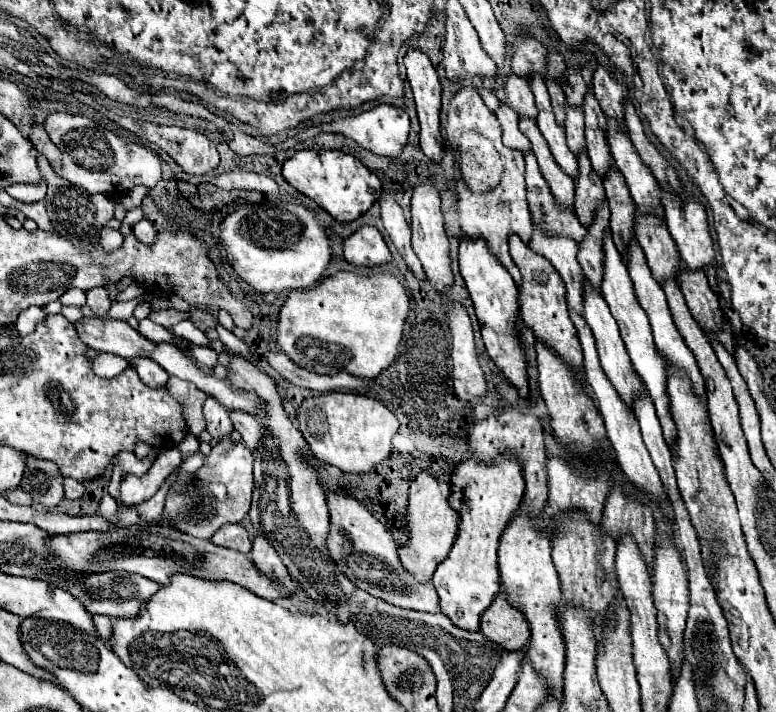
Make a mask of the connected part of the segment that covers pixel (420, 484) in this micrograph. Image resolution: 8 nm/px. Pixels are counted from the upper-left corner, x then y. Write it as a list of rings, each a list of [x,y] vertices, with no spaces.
[[[420,472],[410,486],[408,492],[408,506],[406,506],[406,542],[398,548],[398,558],[402,566],[418,578],[418,582],[430,582],[436,566],[448,556],[452,542],[458,530],[458,512],[448,506],[448,496],[440,492],[438,482]]]

